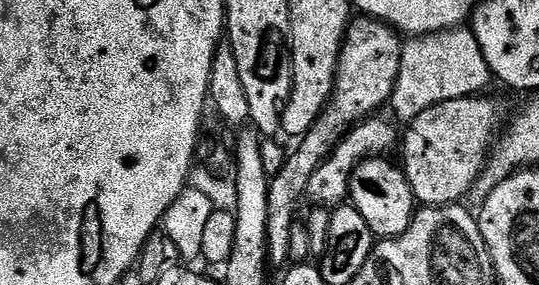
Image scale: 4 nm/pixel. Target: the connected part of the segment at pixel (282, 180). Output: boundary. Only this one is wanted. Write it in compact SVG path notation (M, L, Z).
M358 16L351 21L346 30L346 39L342 41L342 51L334 77L334 94L330 97L330 103L316 120L316 124L312 124L309 132L302 135L295 145L299 146L291 152L290 159L275 174L273 171L269 179L266 244L271 267L287 265L286 253L290 250L290 225L294 222L294 209L298 206L298 197L307 193L312 172L320 168L322 161L337 148L349 130L353 130L359 122L365 122L367 118L377 115L381 111L378 109L389 103L393 89L396 88L403 43L399 31L379 19Z

